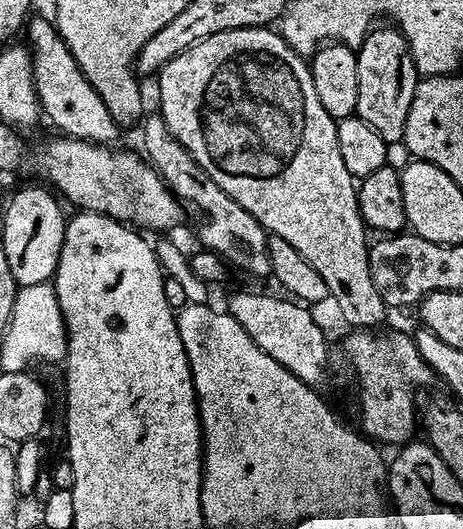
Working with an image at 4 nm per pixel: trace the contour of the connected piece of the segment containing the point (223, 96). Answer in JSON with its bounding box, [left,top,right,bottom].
[158,27,386,330]

